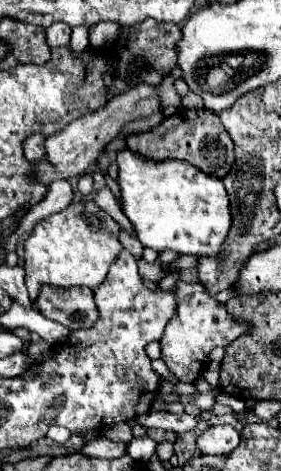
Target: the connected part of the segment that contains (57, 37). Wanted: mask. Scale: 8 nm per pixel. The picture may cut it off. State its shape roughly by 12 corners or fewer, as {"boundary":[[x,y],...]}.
{"boundary":[[52,24],[46,28],[50,48],[68,46],[70,26]]}

